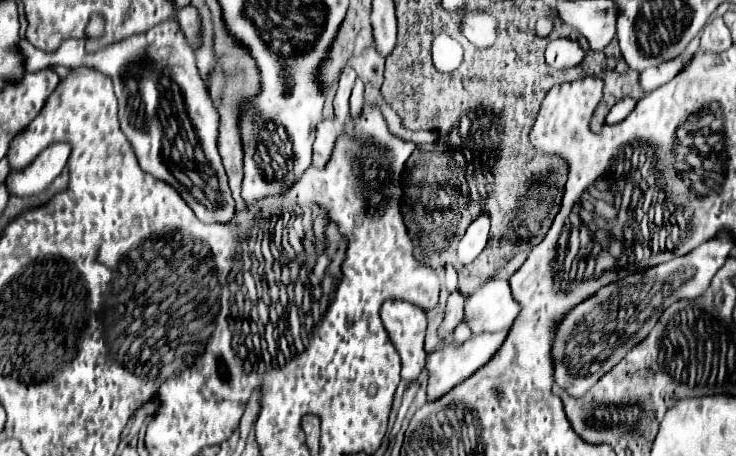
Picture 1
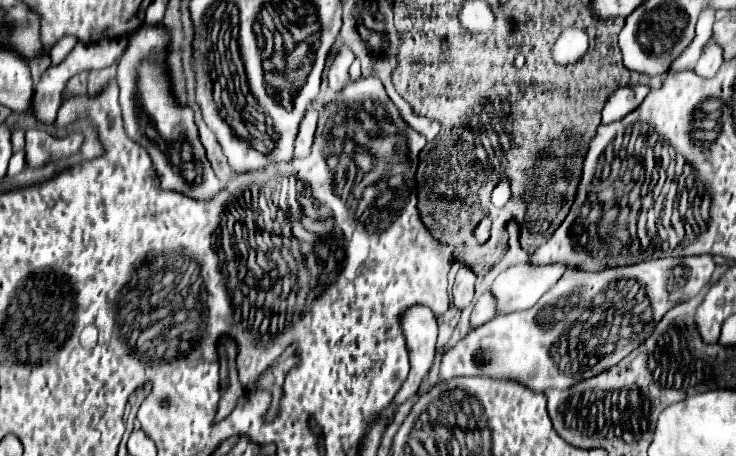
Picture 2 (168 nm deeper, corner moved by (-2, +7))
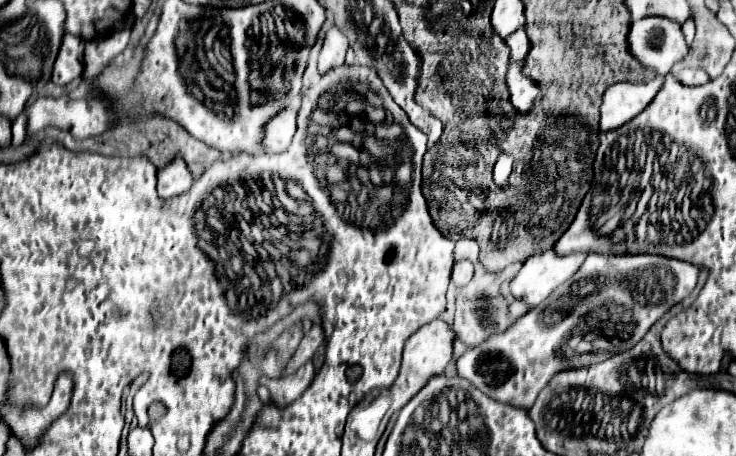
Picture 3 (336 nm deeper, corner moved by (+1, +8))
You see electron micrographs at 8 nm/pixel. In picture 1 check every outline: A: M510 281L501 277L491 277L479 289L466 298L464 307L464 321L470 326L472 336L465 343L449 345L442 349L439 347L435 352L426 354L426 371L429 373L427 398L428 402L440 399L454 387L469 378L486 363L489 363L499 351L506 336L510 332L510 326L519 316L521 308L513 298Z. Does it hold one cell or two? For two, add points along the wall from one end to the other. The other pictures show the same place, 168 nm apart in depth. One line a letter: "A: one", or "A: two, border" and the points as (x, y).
A: two, border (509, 328), (485, 331), (472, 336)

